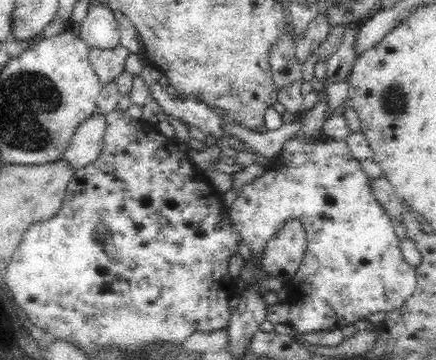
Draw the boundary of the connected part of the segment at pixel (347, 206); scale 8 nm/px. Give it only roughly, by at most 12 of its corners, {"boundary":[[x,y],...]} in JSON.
{"boundary":[[298,134],[228,207],[253,273],[289,219],[301,333],[414,295],[390,215],[345,139]]}

